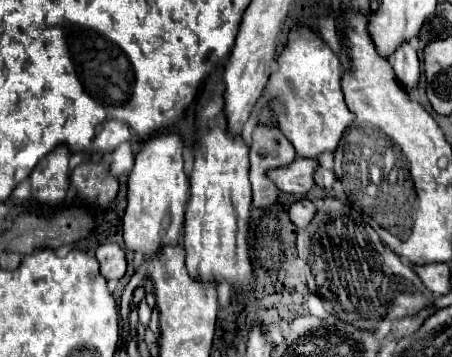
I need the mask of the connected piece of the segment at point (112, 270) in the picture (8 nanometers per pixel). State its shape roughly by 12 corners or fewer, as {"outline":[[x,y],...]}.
{"outline":[[118,244],[96,248],[100,272],[108,282],[118,282],[128,266]]}

